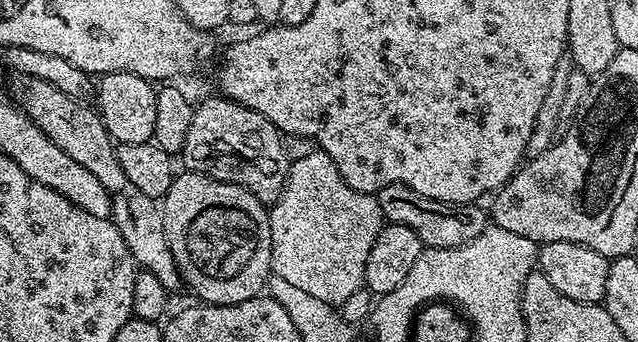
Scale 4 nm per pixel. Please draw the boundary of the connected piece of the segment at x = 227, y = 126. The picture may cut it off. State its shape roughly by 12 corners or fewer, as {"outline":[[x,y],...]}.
{"outline":[[198,104],[182,166],[274,205],[284,136],[261,113]]}

